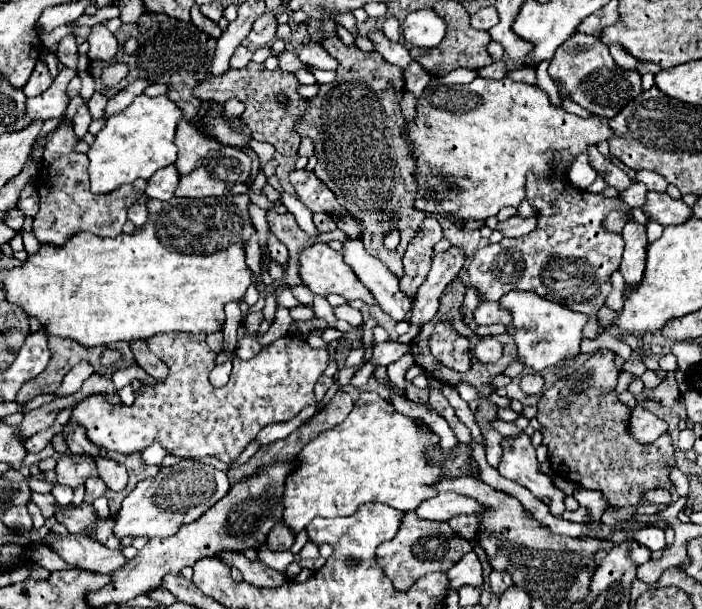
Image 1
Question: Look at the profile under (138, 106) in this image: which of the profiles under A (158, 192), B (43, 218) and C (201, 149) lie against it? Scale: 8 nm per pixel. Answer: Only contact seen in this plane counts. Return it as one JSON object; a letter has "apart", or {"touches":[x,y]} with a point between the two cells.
{"A":{"touches":[159,169]},"B":{"touches":[105,192]},"C":{"touches":[174,141]}}

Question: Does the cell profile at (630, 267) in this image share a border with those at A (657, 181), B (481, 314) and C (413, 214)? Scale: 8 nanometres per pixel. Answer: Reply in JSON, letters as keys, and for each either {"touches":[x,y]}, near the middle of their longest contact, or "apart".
{"A":"apart","B":"apart","C":"apart"}

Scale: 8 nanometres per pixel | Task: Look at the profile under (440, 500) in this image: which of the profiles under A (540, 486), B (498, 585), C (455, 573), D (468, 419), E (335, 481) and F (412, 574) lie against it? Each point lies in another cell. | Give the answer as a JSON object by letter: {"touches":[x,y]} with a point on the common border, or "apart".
{"A":"apart","B":"apart","C":"apart","D":"apart","E":{"touches":[424,500]},"F":{"touches":[429,519]}}

